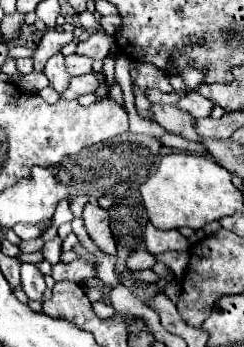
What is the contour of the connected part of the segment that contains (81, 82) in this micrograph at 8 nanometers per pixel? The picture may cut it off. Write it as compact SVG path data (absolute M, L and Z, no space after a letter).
M87 73L87 75L81 75L81 77L73 77L69 89L61 97L63 99L77 99L81 95L95 93L97 87L99 87L99 81L97 81L95 73Z

